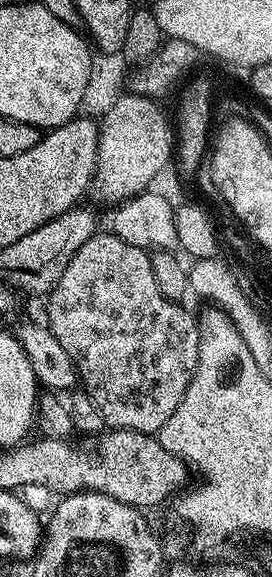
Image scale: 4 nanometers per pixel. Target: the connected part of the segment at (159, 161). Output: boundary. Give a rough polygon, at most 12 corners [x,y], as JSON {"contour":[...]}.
{"contour":[[159,99],[99,121],[91,195],[131,200],[174,156]]}

